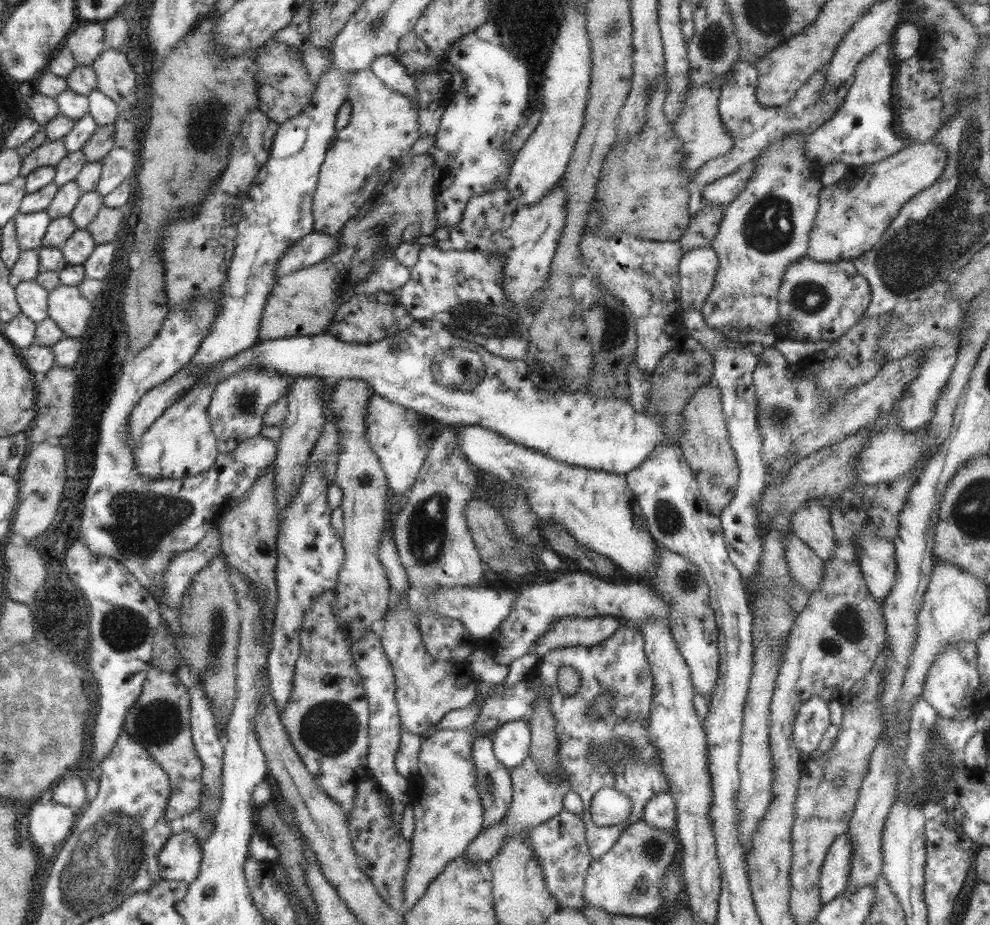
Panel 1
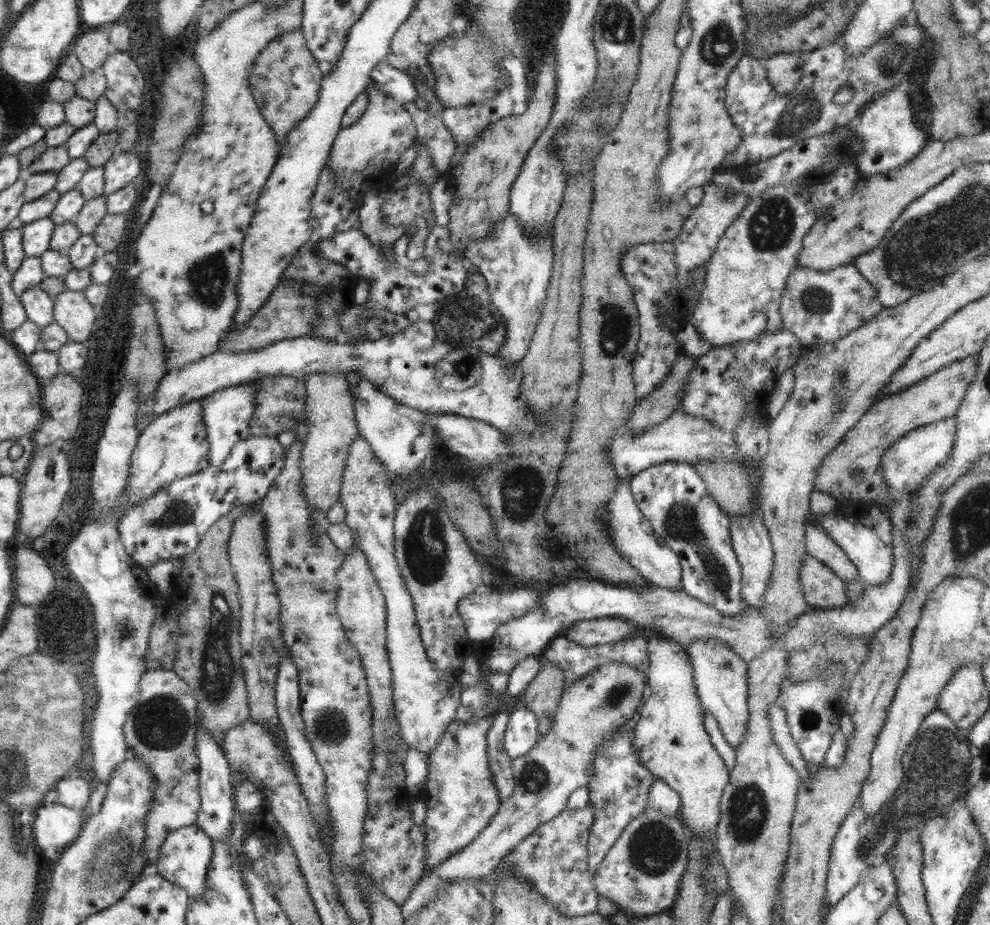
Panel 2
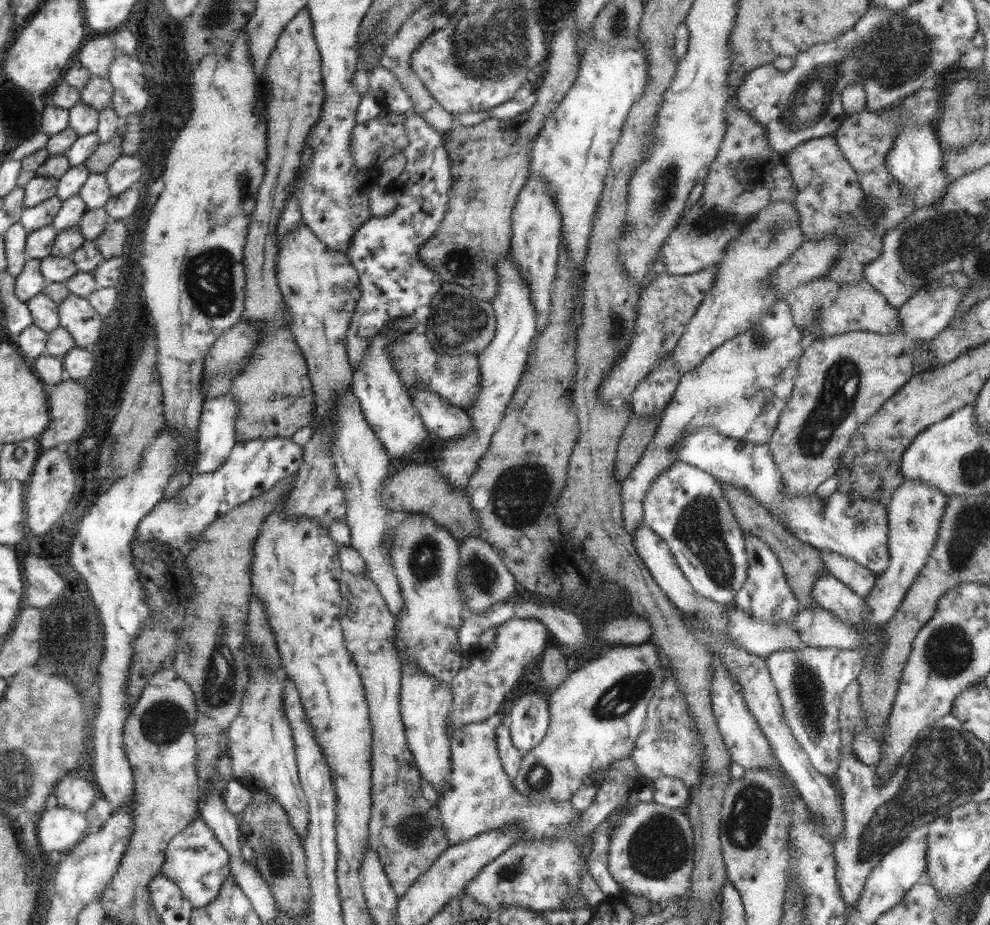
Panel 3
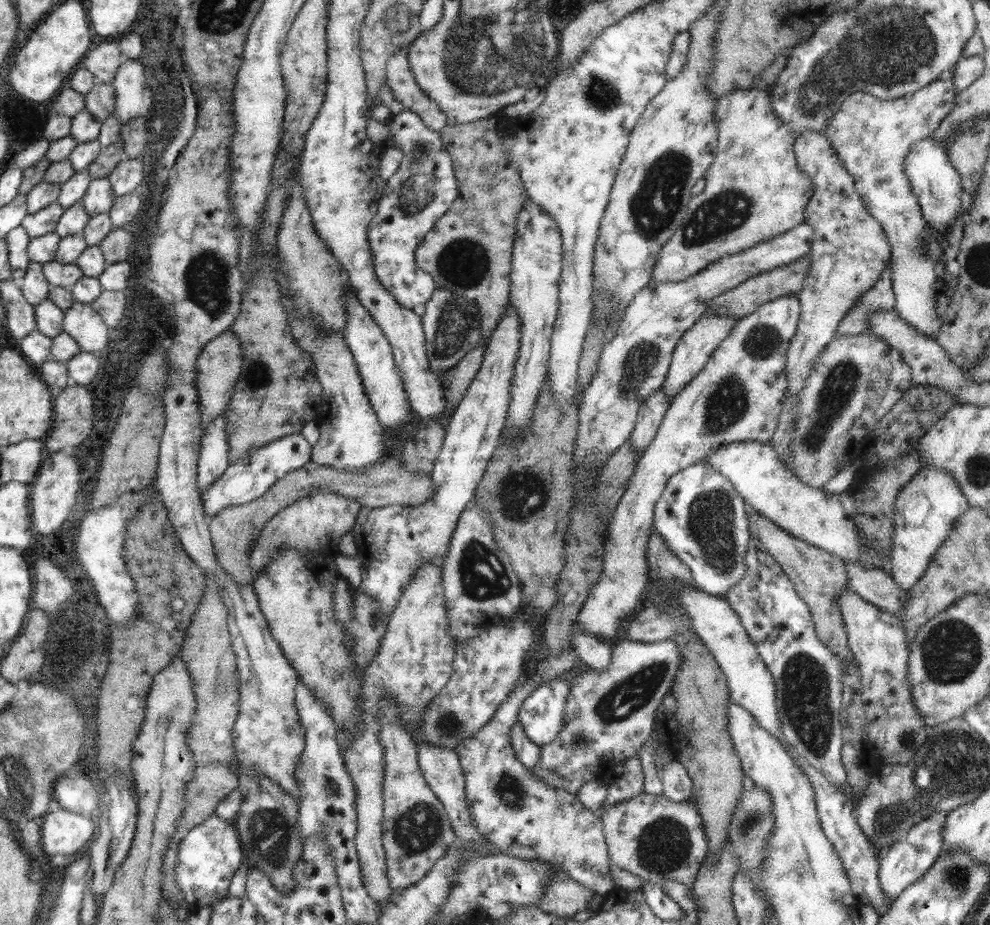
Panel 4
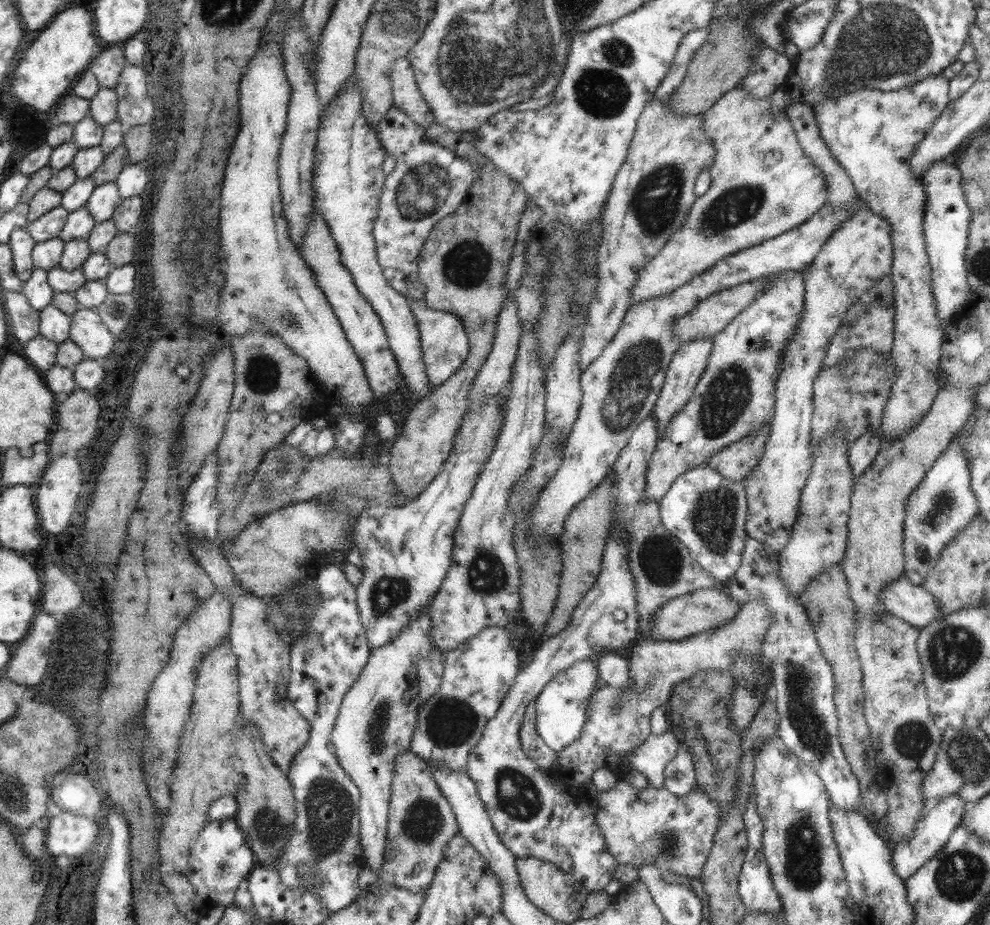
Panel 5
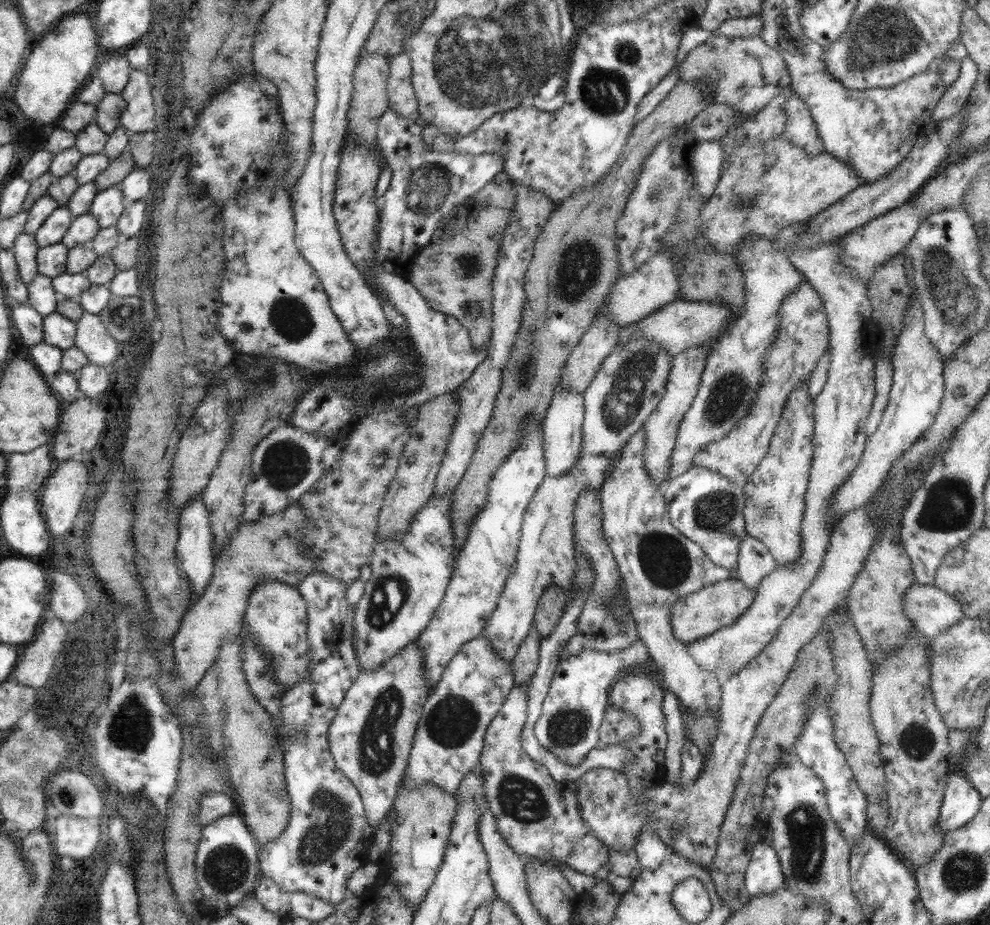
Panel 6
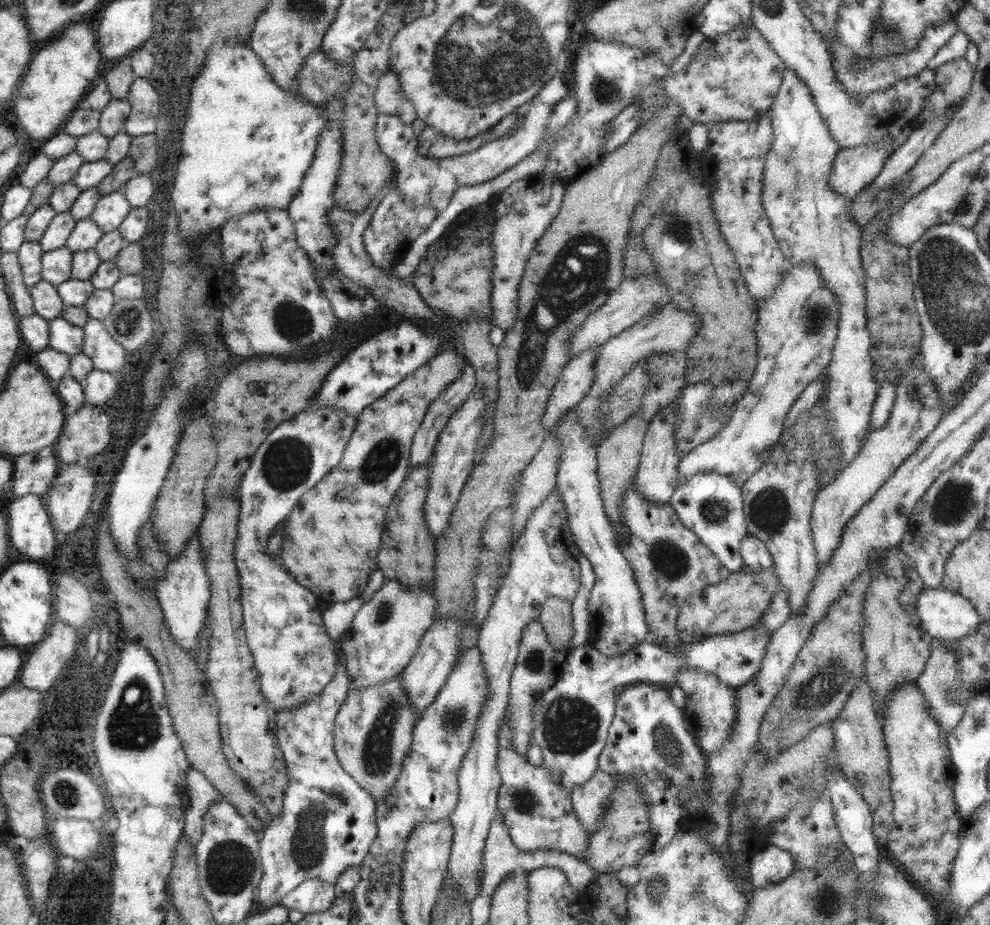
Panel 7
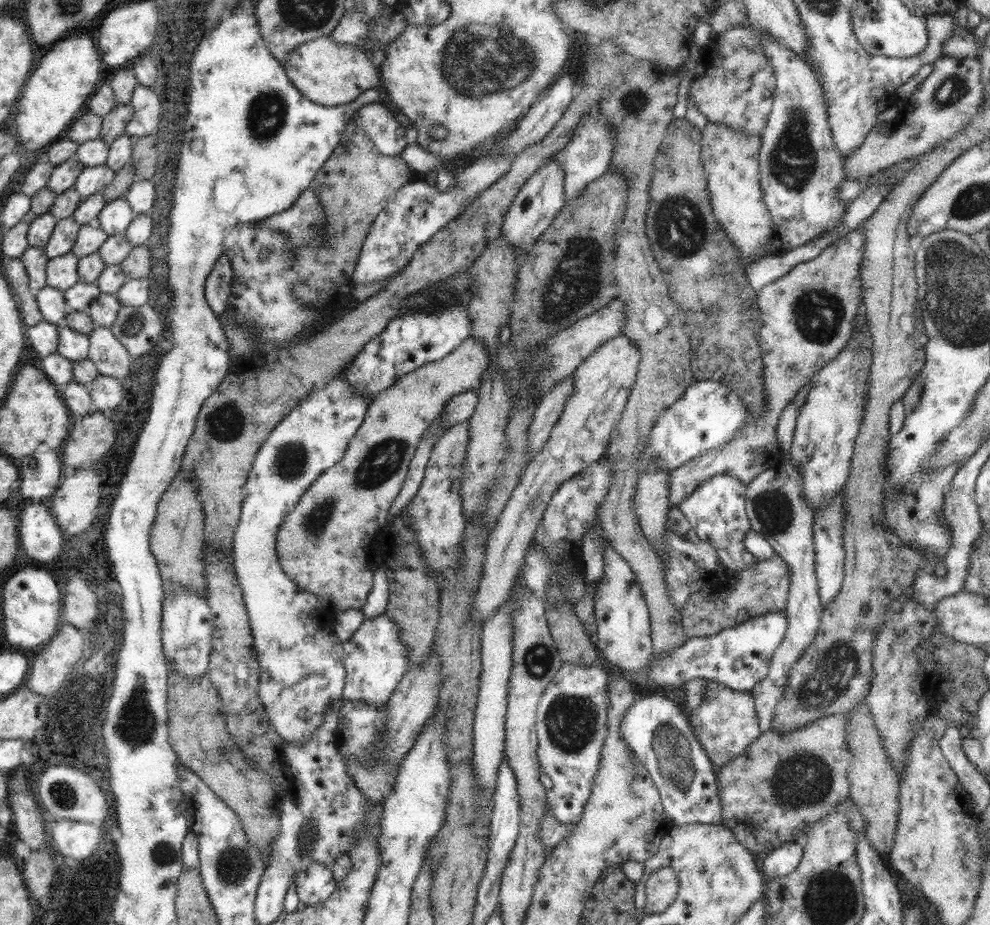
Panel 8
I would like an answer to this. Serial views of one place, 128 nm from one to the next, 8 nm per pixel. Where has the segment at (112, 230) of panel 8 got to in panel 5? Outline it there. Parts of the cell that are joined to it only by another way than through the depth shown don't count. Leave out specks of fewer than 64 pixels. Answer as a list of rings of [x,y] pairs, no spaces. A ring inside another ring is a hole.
[[[115,181],[105,182],[92,191],[86,207],[96,223],[104,222],[113,218],[122,199]]]

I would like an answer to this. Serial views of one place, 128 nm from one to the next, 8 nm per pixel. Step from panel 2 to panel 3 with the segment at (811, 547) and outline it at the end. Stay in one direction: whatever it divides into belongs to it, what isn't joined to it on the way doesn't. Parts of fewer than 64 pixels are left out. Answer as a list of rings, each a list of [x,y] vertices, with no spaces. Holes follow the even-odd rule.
[[[819,550],[819,552],[820,559],[828,573],[843,582],[858,596],[868,596],[875,585],[876,574],[870,572],[865,566],[840,556],[840,554],[826,552],[826,550]]]

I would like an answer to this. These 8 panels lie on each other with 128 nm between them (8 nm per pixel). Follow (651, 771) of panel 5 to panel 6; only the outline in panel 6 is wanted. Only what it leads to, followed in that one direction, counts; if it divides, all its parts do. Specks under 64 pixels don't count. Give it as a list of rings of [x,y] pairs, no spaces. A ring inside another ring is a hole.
[[[583,590],[579,596],[570,598],[566,604],[565,613],[561,617],[559,624],[552,631],[552,633],[550,633],[550,635],[540,641],[540,650],[538,651],[538,666],[536,667],[534,676],[531,678],[531,681],[527,686],[527,719],[521,732],[522,748],[524,749],[524,752],[526,752],[526,754],[532,758],[532,760],[541,762],[557,780],[566,784],[569,781],[580,778],[591,768],[609,768],[610,770],[618,770],[623,772],[622,765],[634,757],[634,754],[632,754],[633,752],[624,745],[613,744],[605,747],[599,746],[599,748],[592,749],[590,752],[588,752],[586,760],[584,760],[580,766],[568,768],[568,766],[558,763],[554,756],[541,746],[534,732],[536,721],[542,713],[543,701],[547,696],[551,681],[553,679],[554,671],[558,662],[560,661],[559,653],[562,651],[562,647],[566,644],[566,642],[578,631],[578,616],[580,616],[580,612],[582,612],[582,606],[584,606],[586,599],[587,592],[585,592],[585,590]]]

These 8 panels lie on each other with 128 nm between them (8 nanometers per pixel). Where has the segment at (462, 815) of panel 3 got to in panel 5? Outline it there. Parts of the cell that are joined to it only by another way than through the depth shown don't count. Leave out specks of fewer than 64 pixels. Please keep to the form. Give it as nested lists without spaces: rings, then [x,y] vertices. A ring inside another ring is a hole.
[[[785,270],[770,275],[768,283],[755,301],[729,322],[718,334],[713,336],[712,350],[706,365],[696,383],[695,391],[686,401],[680,413],[676,413],[668,423],[665,435],[657,442],[656,450],[648,461],[646,470],[646,497],[660,501],[672,487],[680,474],[704,465],[719,449],[748,438],[755,430],[765,426],[774,418],[775,390],[779,377],[779,360],[783,356],[785,340],[793,332],[799,314],[804,306],[804,279],[800,270]],[[612,530],[607,539],[601,571],[592,588],[574,609],[568,627],[556,636],[545,638],[536,650],[532,661],[519,669],[510,690],[503,698],[502,704],[494,718],[491,718],[482,731],[480,741],[468,753],[467,776],[476,783],[478,796],[484,802],[484,808],[491,818],[493,829],[496,830],[502,844],[512,851],[516,858],[534,857],[552,863],[563,873],[570,874],[590,892],[604,891],[613,879],[619,862],[610,854],[600,827],[594,816],[594,808],[588,804],[580,787],[574,787],[554,769],[538,766],[522,750],[520,727],[522,726],[527,706],[537,698],[540,691],[561,670],[574,666],[584,659],[592,659],[600,653],[620,653],[627,650],[641,638],[636,600],[636,583],[628,564],[628,544],[624,531]],[[615,610],[624,610],[626,618],[622,622],[614,619]]]

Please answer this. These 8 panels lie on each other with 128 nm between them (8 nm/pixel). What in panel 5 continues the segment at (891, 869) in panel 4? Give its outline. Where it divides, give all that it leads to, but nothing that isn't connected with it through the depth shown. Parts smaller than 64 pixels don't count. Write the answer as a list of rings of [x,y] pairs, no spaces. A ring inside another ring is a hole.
[[[949,794],[946,798],[940,799],[934,808],[928,808],[922,816],[922,820],[918,821],[912,836],[907,841],[899,841],[892,847],[892,864],[898,878],[908,880],[921,866],[924,866],[945,844],[948,842],[950,835],[960,826],[963,814],[970,804],[967,800],[961,798],[957,794]]]

